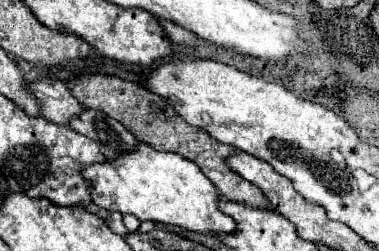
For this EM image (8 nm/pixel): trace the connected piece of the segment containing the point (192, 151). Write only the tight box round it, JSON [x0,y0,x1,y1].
[68,75,272,209]

